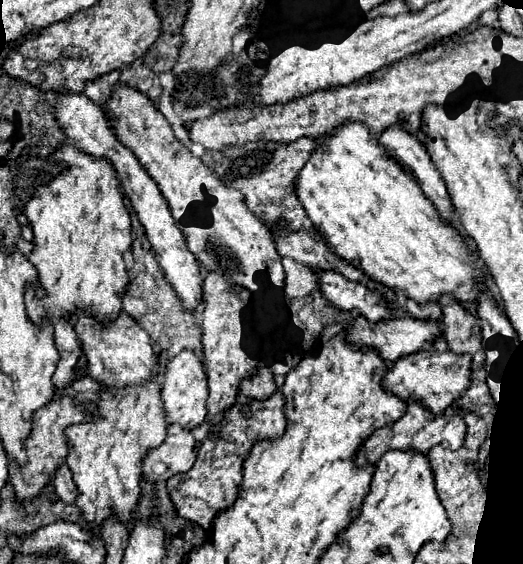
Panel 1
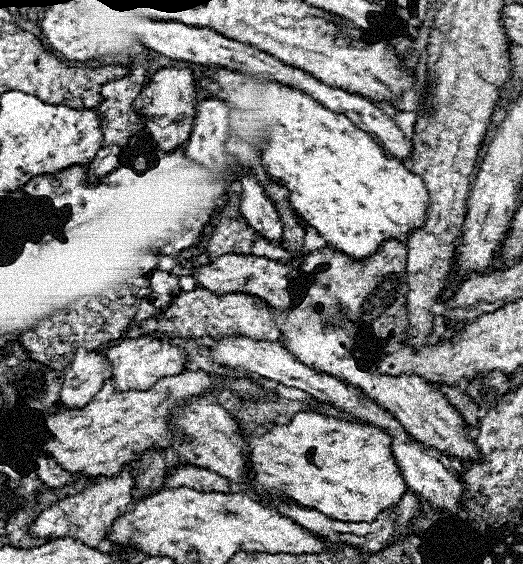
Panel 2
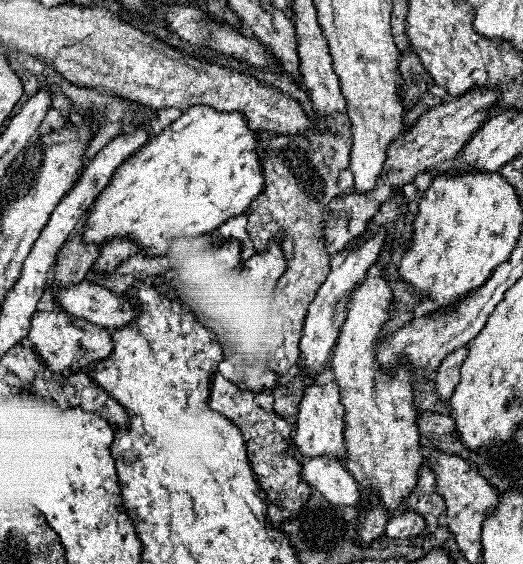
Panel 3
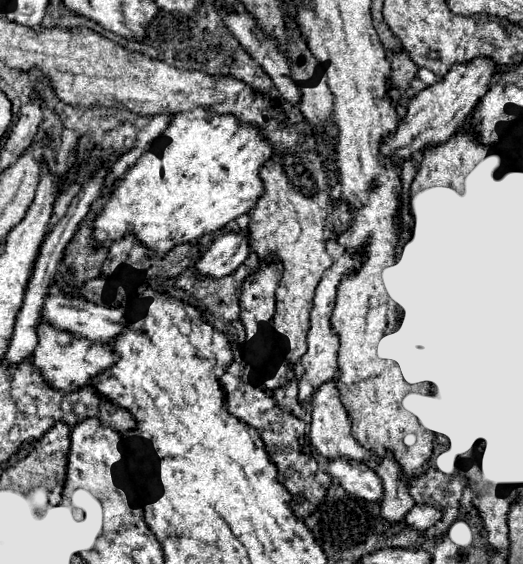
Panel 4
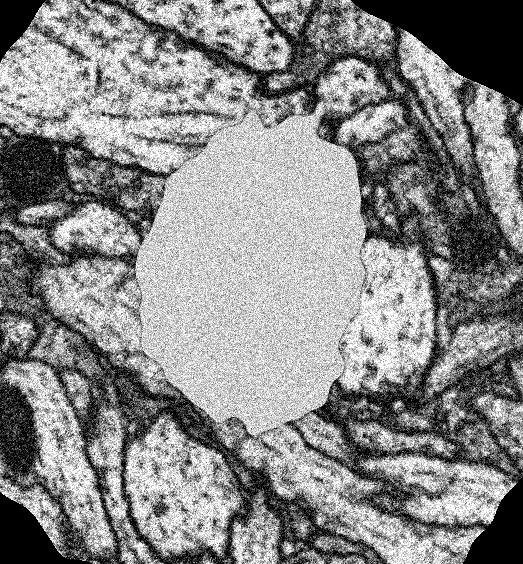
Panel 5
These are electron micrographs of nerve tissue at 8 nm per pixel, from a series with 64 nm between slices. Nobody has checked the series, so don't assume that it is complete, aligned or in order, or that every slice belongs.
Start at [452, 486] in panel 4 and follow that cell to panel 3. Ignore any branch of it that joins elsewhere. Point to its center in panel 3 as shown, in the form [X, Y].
[424, 500]

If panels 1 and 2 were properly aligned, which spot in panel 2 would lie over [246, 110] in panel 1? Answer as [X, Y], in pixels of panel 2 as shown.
[433, 298]

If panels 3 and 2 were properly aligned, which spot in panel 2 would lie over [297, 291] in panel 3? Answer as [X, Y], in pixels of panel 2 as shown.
[259, 318]

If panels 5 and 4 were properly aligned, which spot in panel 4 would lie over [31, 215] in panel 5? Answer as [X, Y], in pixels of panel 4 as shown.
[377, 493]

